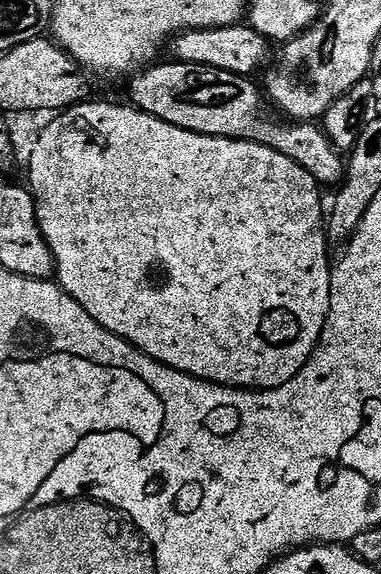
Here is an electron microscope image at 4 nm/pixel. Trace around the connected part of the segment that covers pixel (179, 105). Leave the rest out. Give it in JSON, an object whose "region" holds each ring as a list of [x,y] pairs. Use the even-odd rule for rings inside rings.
{"region":[[[156,63],[130,77],[130,103],[134,107],[161,118],[161,122],[181,126],[181,130],[196,132],[202,136],[226,136],[236,140],[252,140],[255,144],[269,146],[273,150],[293,158],[293,162],[297,162],[297,166],[304,168],[320,186],[327,186],[327,184],[335,186],[344,179],[344,157],[339,149],[333,146],[333,142],[327,137],[322,127],[315,122],[284,122],[278,115],[275,115],[276,117],[271,116],[272,109],[265,103],[264,93],[261,91],[260,85],[258,88],[254,84],[256,82],[254,79],[229,74],[229,70],[217,70],[213,66],[205,66],[204,64],[163,63]]]}

